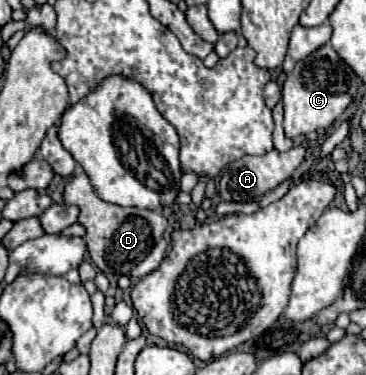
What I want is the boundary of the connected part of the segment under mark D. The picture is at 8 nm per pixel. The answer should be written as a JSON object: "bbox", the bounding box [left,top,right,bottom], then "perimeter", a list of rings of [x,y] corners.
{"bbox":[64,173,166,275],"perimeter":[[[86,173],[74,175],[64,189],[64,203],[76,205],[80,209],[78,223],[86,227],[86,245],[90,251],[90,259],[104,275],[128,275],[134,265],[146,259],[146,255],[154,249],[154,245],[164,237],[166,217],[162,211],[154,209],[138,209],[138,207],[120,207],[114,203],[102,201]]]}

